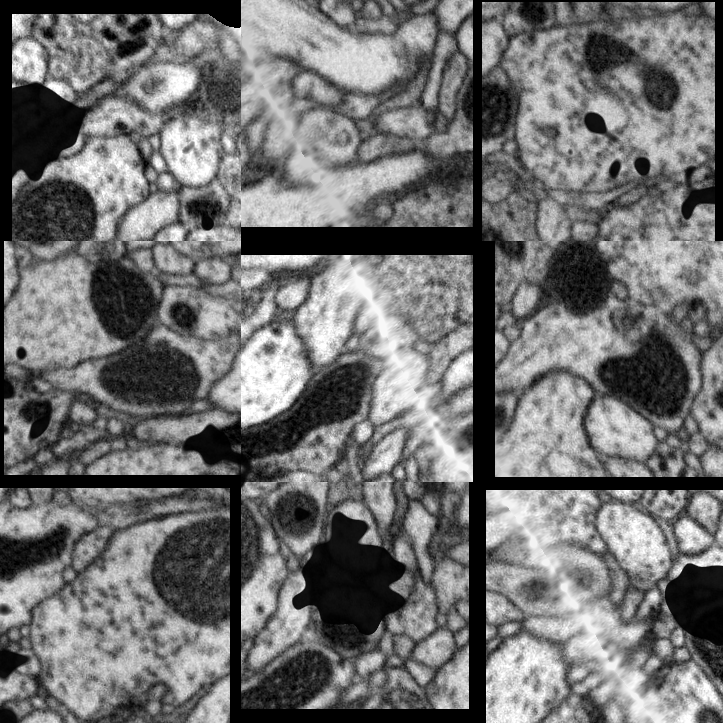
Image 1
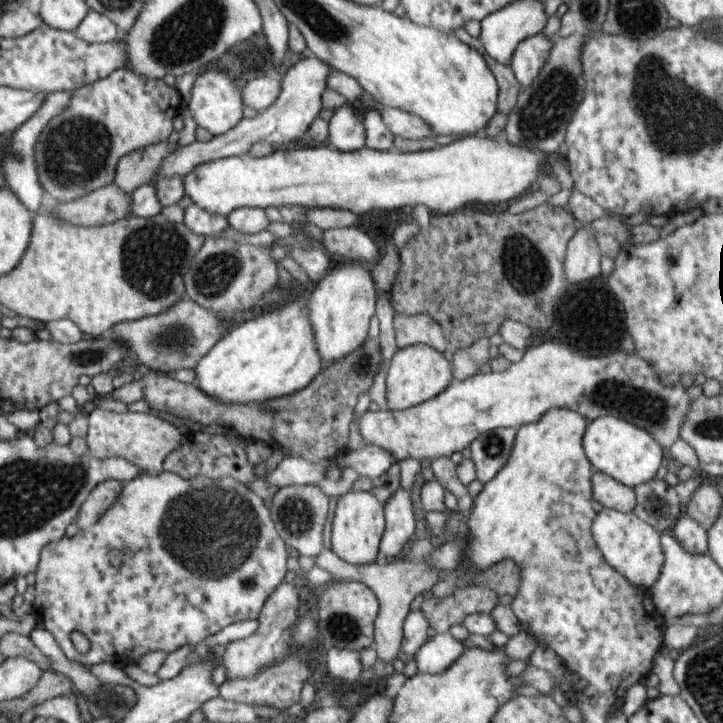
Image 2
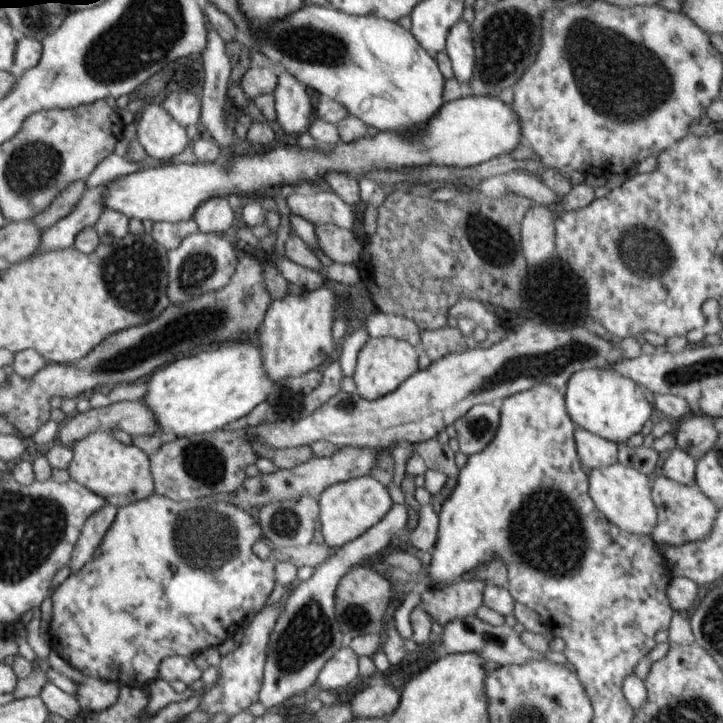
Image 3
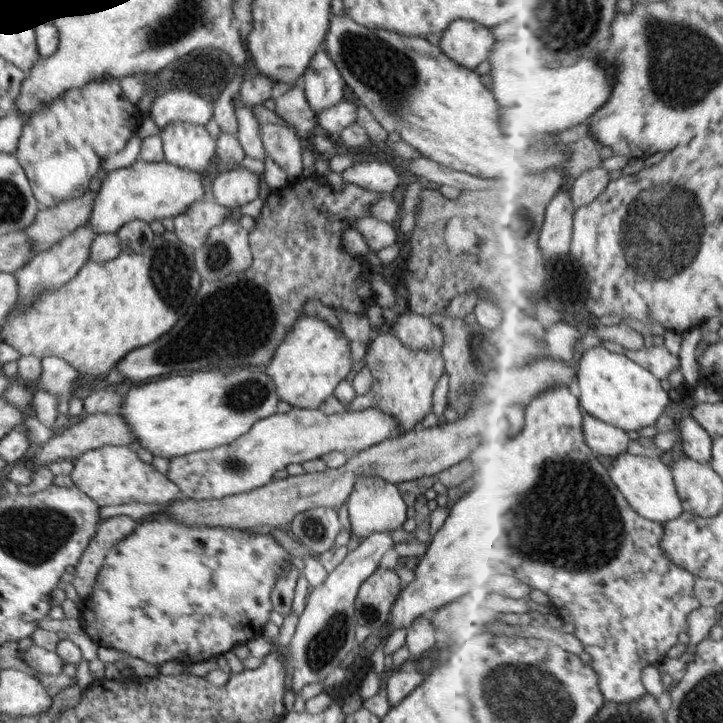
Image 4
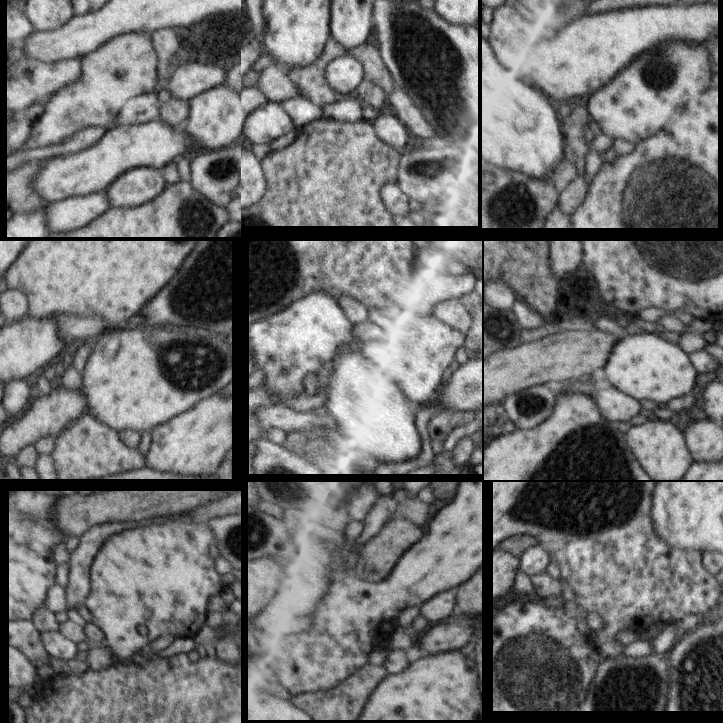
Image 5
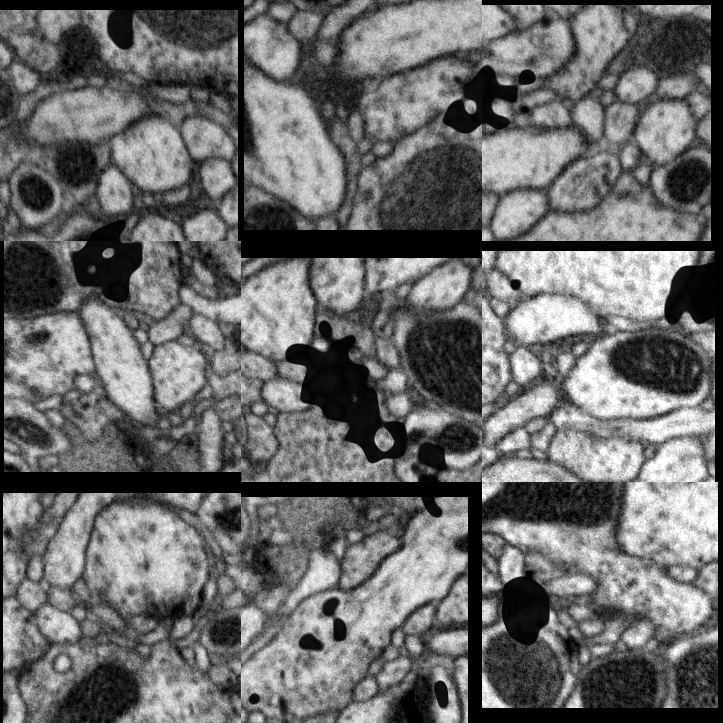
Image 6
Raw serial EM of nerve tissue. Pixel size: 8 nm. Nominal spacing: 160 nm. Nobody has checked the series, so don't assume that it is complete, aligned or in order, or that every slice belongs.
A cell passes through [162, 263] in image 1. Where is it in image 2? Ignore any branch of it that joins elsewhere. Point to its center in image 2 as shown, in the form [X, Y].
[203, 223]

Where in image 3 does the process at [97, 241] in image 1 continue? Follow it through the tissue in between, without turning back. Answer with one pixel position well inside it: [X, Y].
[16, 241]

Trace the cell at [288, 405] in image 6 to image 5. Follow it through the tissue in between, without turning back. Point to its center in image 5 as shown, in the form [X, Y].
[265, 125]

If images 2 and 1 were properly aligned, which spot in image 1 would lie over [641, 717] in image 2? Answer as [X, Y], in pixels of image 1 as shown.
[661, 686]

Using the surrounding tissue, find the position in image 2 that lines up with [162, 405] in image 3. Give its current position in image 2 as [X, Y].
[186, 390]

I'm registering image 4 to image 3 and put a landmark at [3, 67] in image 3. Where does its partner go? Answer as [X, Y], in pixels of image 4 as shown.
[22, 54]

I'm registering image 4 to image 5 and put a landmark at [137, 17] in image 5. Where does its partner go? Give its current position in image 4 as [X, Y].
[101, 56]

